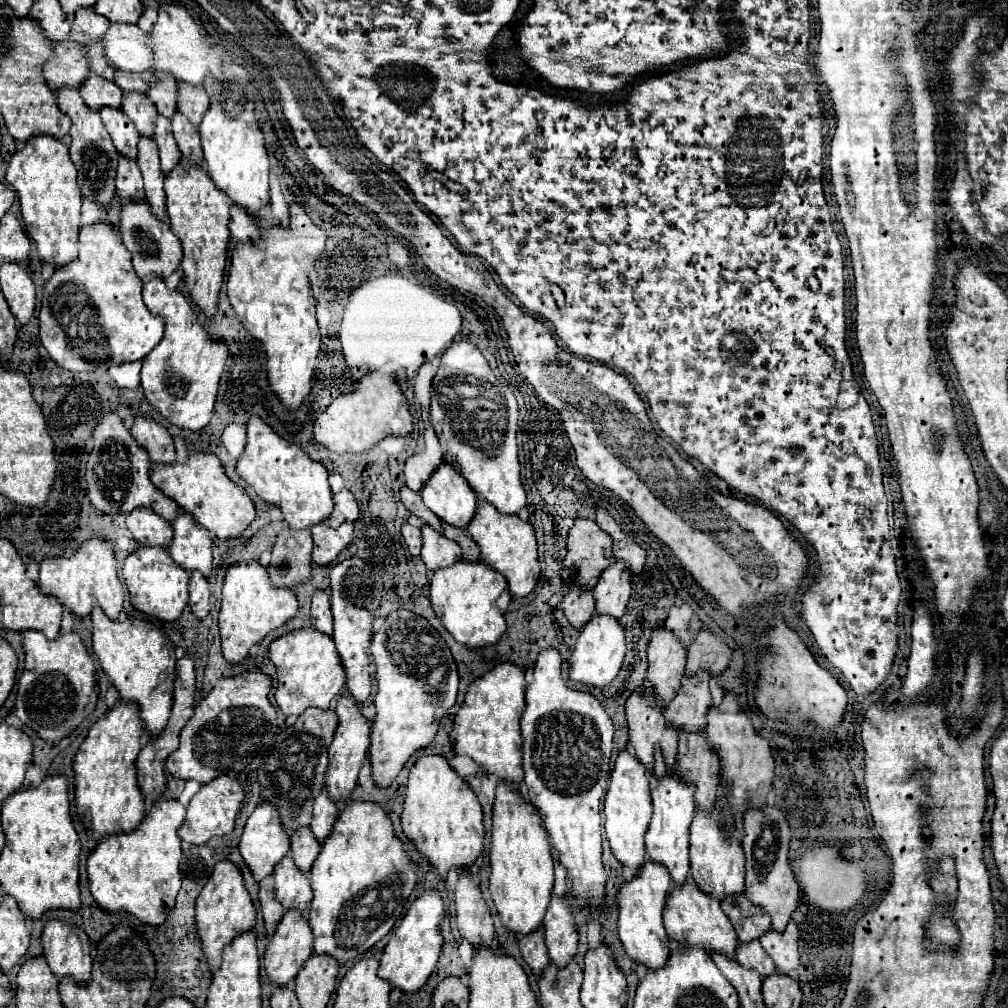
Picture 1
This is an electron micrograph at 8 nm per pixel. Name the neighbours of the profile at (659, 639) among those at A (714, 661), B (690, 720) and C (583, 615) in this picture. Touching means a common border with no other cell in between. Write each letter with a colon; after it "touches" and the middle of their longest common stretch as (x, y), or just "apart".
A: touches (685, 660)
B: touches (676, 693)
C: apart

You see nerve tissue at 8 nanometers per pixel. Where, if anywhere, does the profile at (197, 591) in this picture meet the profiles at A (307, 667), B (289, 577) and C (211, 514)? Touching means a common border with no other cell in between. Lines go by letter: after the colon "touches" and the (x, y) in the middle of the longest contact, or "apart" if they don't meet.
A: apart
B: apart
C: apart

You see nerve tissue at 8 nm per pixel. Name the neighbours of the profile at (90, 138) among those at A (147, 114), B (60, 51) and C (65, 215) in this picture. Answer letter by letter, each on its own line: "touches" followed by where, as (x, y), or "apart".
A: apart
B: touches (68, 85)
C: touches (76, 171)

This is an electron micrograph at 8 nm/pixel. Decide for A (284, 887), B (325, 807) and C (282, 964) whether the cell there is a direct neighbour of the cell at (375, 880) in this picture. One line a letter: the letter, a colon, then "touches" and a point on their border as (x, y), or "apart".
A: touches (312, 889)
B: touches (332, 826)
C: touches (311, 930)

